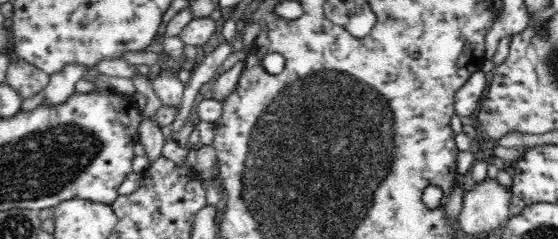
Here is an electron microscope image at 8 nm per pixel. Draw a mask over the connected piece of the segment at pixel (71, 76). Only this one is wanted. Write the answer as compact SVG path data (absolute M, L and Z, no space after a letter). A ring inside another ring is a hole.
M70 64L64 66L58 74L50 75L48 86L43 90L44 98L41 104L54 108L68 102L68 98L74 96L76 83L86 71L87 68Z

